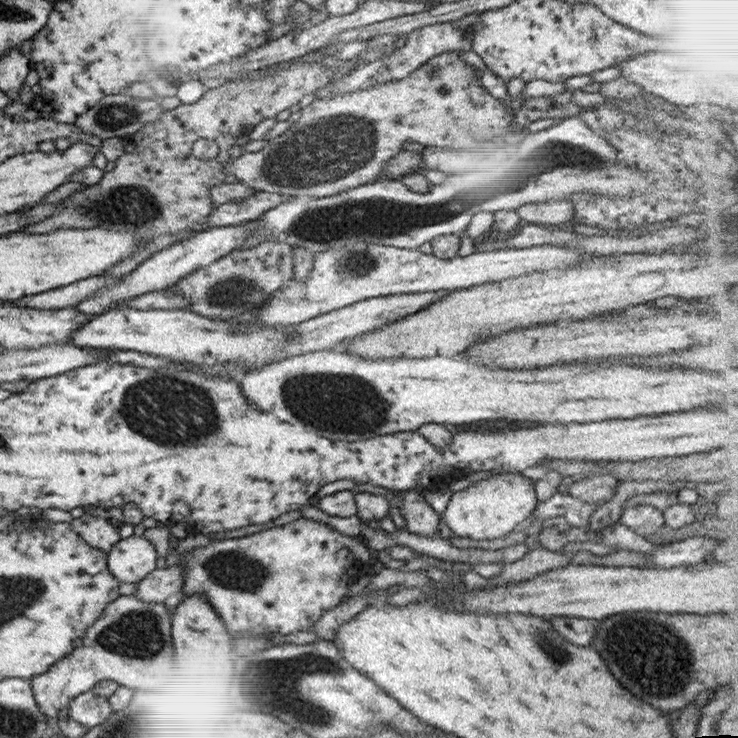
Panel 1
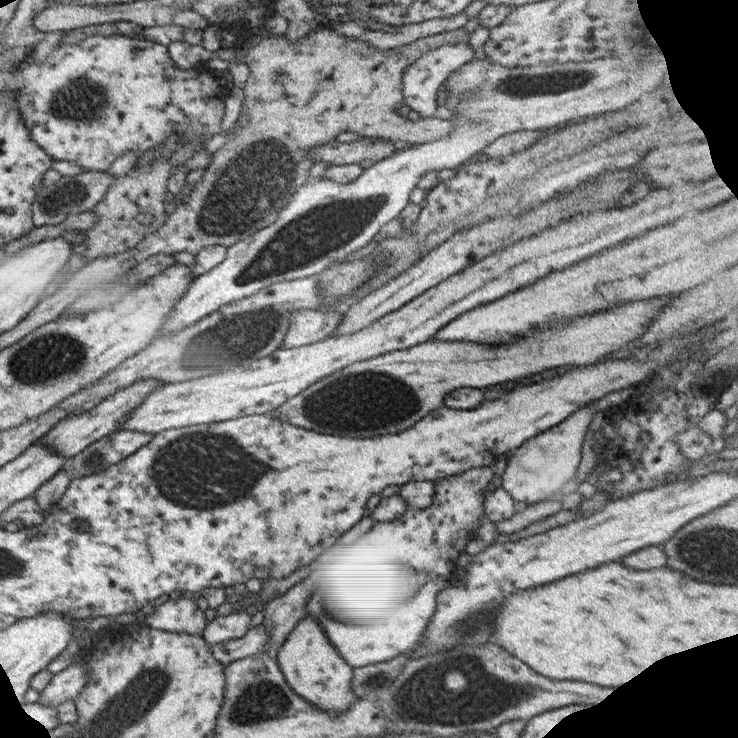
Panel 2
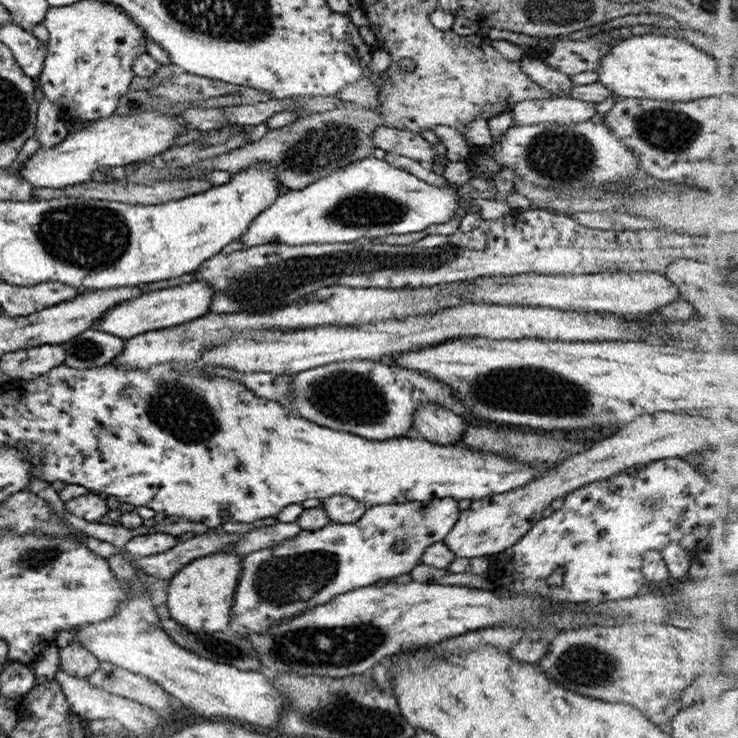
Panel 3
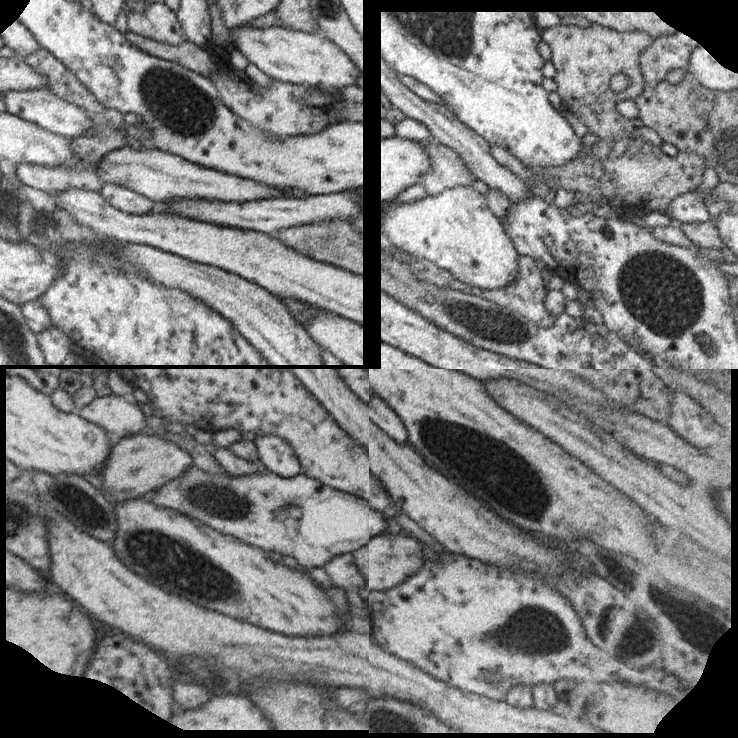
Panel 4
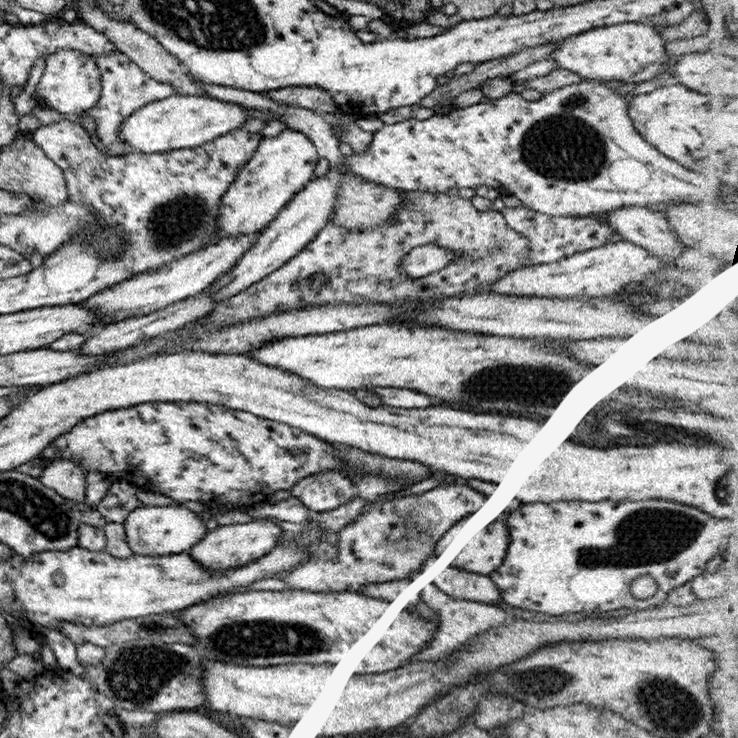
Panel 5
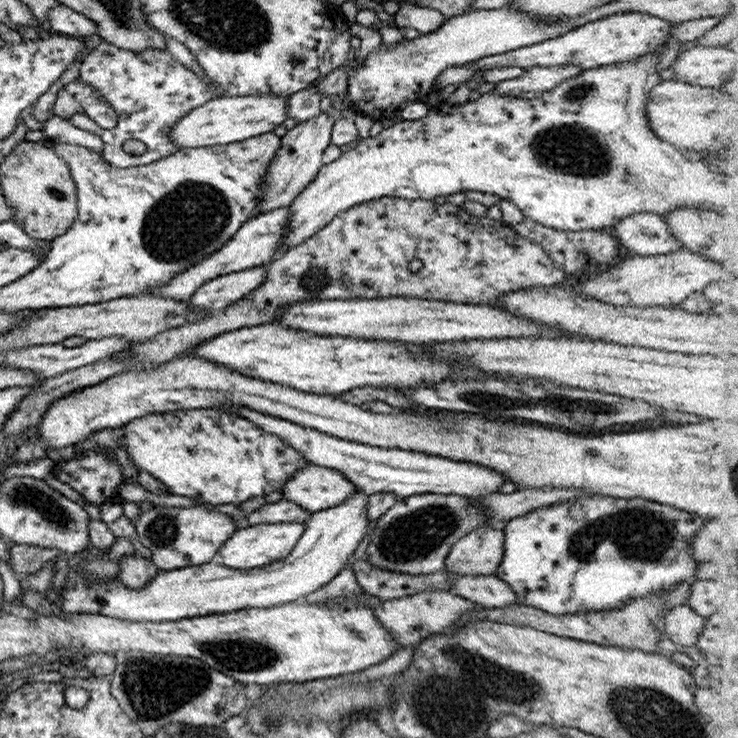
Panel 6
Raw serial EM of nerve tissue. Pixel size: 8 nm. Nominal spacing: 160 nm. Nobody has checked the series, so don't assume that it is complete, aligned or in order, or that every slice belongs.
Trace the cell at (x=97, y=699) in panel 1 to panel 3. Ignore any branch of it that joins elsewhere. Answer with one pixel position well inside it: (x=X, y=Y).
(x=88, y=703)

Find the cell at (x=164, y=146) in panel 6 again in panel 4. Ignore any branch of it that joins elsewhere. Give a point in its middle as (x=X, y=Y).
(x=293, y=11)

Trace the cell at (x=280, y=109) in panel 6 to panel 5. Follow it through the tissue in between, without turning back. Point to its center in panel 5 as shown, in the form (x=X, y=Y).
(x=184, y=121)

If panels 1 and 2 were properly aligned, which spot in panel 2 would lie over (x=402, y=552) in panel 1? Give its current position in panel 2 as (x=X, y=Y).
(x=474, y=530)

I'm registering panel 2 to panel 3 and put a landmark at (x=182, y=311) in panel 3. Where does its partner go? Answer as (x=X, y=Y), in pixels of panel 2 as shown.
(x=171, y=384)

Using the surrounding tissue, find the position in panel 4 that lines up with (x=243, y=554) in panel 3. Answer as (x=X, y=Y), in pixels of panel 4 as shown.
(x=174, y=454)

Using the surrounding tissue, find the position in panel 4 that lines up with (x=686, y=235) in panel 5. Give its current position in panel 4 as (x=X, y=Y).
(x=716, y=423)

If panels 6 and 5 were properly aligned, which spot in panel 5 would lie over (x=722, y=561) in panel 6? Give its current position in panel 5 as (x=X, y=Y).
(x=731, y=557)

